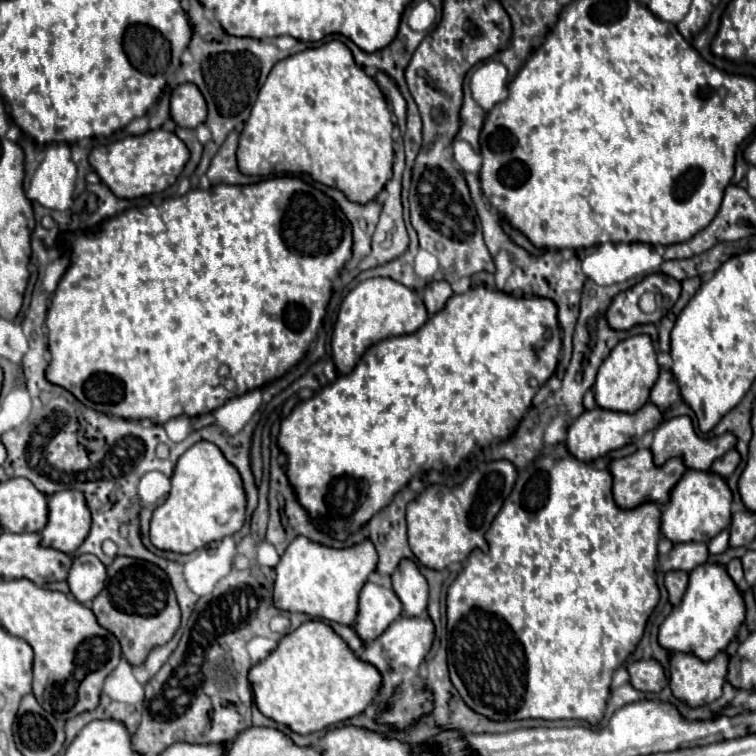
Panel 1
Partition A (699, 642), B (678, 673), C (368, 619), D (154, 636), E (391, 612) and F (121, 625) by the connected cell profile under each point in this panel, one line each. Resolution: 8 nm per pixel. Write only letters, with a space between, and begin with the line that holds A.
A
B
C E
D F

